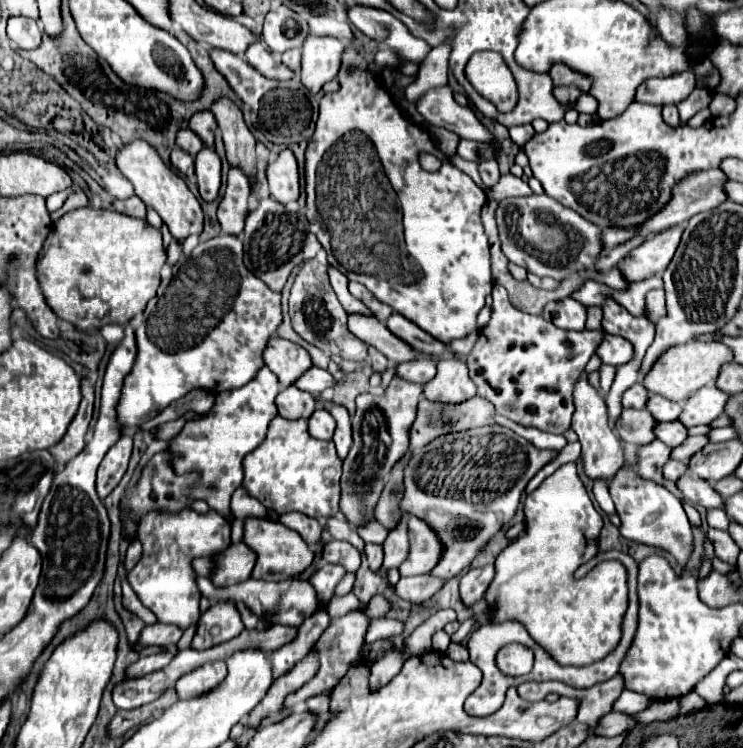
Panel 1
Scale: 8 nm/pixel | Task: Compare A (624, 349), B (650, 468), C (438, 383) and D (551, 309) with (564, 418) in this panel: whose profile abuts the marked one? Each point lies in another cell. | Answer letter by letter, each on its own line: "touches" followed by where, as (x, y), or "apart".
A: touches (599, 344)
B: apart
C: touches (470, 377)
D: touches (560, 327)

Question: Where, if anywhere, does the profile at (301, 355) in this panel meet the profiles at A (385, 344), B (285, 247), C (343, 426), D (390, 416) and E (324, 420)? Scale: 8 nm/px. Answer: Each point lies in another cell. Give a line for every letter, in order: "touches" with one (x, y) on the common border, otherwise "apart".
A: apart
B: apart
C: apart
D: apart
E: apart

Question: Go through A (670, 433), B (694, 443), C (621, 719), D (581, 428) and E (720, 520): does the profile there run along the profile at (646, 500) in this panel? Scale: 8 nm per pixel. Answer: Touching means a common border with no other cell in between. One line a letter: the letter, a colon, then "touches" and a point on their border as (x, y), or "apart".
A: apart
B: apart
C: apart
D: touches (617, 472)
E: apart

